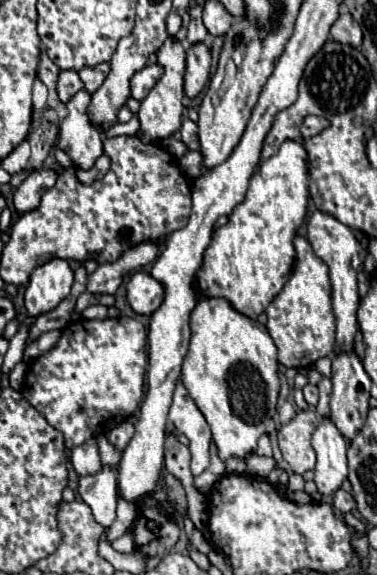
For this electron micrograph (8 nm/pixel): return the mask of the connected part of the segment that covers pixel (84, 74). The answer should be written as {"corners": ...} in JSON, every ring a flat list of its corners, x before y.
{"corners":[[106,63,106,65,96,65,94,69,82,69,78,75,80,75,82,83,84,83,84,89,92,95,104,83,108,71,110,71,110,65]]}

